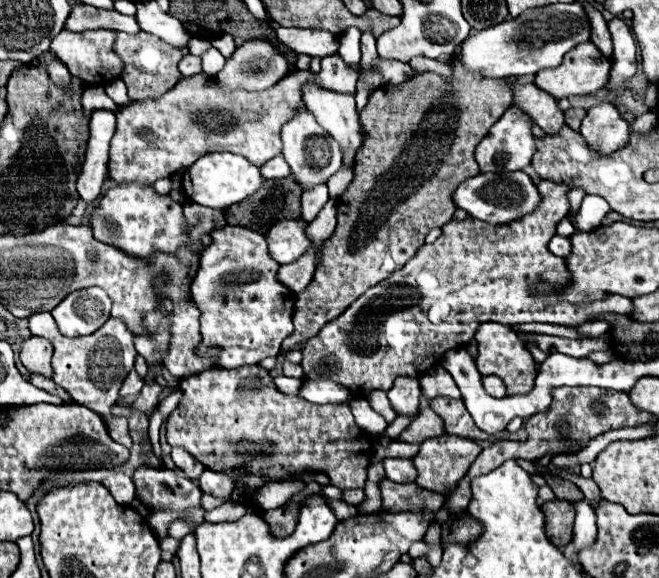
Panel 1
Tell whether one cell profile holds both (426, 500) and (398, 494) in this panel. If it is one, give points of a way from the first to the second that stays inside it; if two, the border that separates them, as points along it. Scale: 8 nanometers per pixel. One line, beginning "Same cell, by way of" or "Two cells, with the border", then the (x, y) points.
Same cell, by way of (412, 492)

